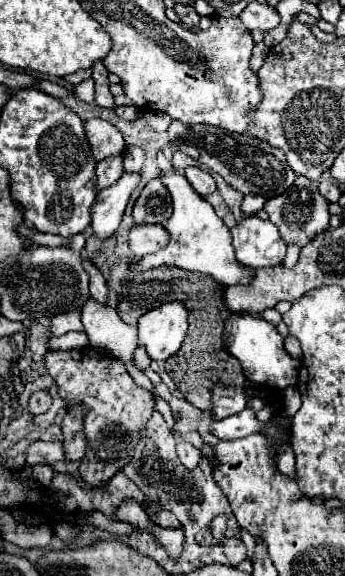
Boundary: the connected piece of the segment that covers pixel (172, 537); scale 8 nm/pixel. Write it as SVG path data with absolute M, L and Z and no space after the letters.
M178 528L178 530L164 530L164 536L156 536L156 538L158 538L158 544L168 550L170 556L178 556L180 554L182 544L184 544L182 528Z

